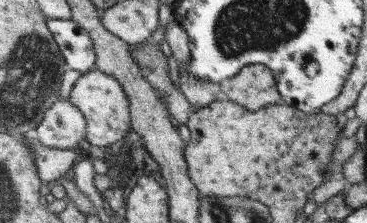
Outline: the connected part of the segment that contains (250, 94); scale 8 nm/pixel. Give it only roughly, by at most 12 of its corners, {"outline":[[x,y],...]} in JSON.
{"outline":[[263,63],[220,82],[230,101],[257,111],[283,102]]}

